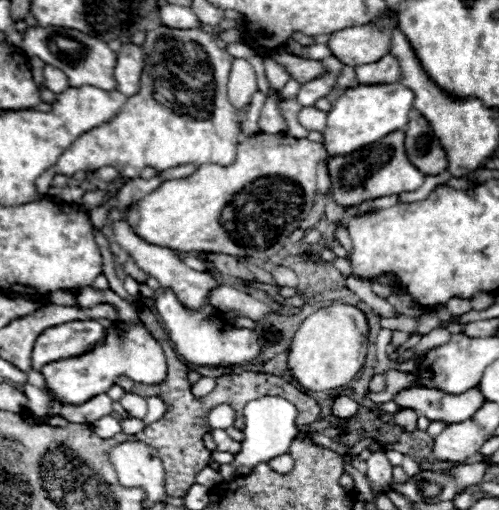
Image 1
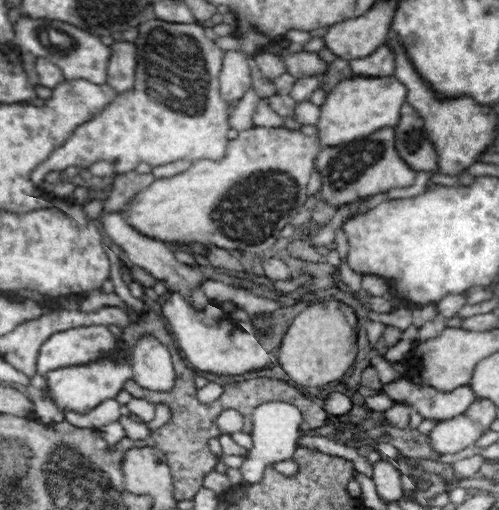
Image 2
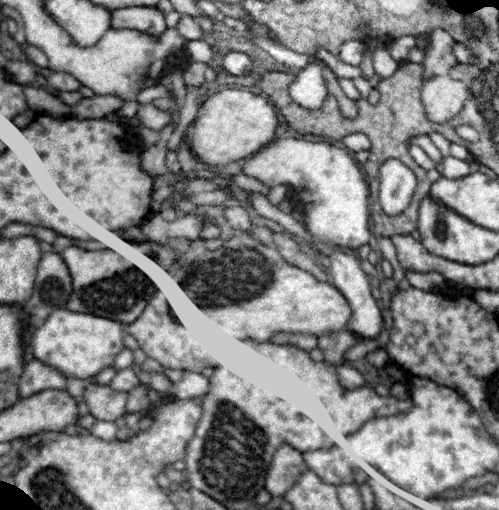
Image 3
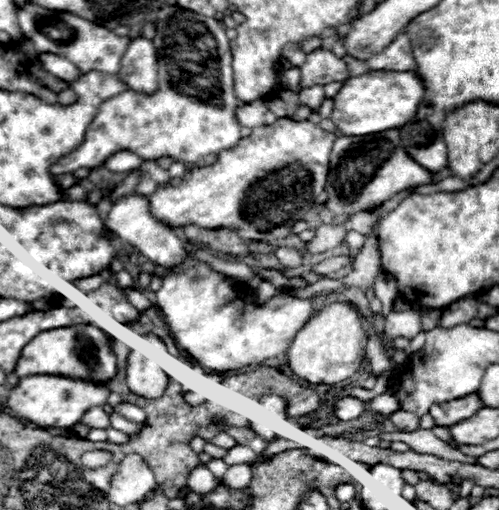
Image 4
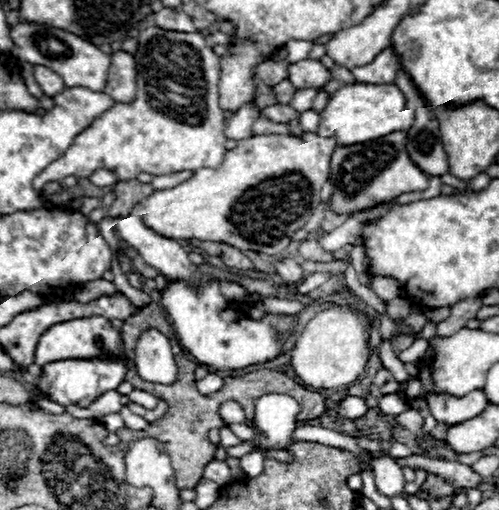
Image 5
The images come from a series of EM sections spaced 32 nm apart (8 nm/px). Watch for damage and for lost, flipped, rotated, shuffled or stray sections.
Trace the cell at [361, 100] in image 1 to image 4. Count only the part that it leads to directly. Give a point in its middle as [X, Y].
[374, 103]

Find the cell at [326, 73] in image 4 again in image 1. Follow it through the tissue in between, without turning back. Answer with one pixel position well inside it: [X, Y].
[303, 70]

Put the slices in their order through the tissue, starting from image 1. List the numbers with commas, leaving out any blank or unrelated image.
1, 2, 5, 3, 4

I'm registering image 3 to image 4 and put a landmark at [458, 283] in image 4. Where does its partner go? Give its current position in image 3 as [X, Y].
[84, 133]

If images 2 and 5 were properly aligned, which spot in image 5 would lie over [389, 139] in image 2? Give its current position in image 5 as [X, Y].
[403, 140]

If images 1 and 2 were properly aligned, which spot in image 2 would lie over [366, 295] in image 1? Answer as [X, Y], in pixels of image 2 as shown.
[359, 290]

